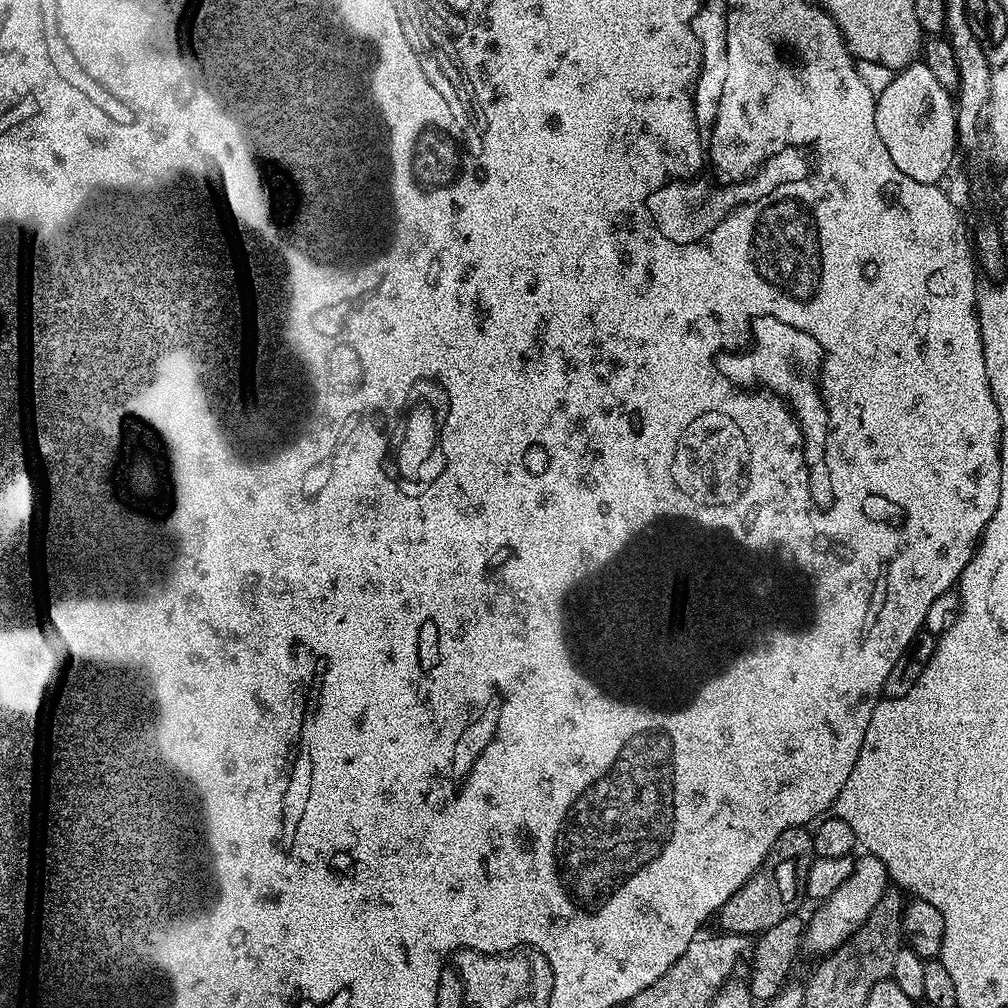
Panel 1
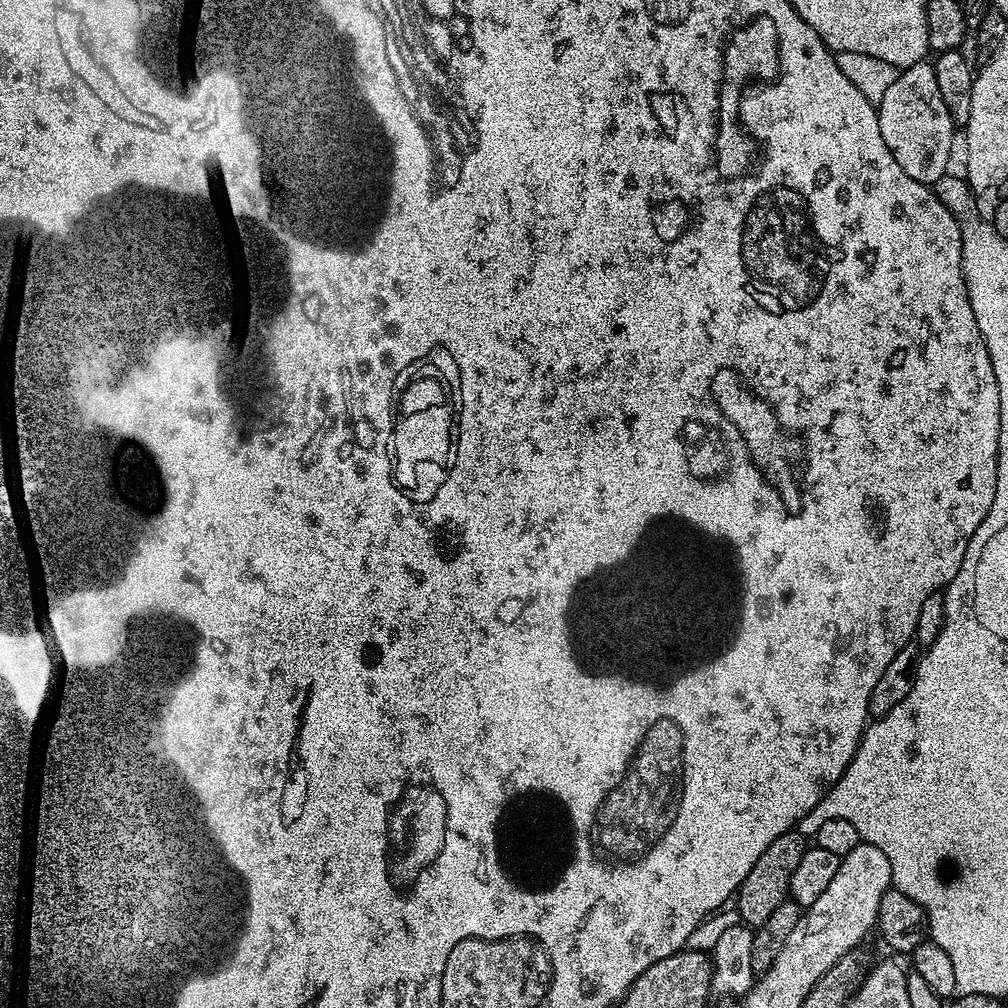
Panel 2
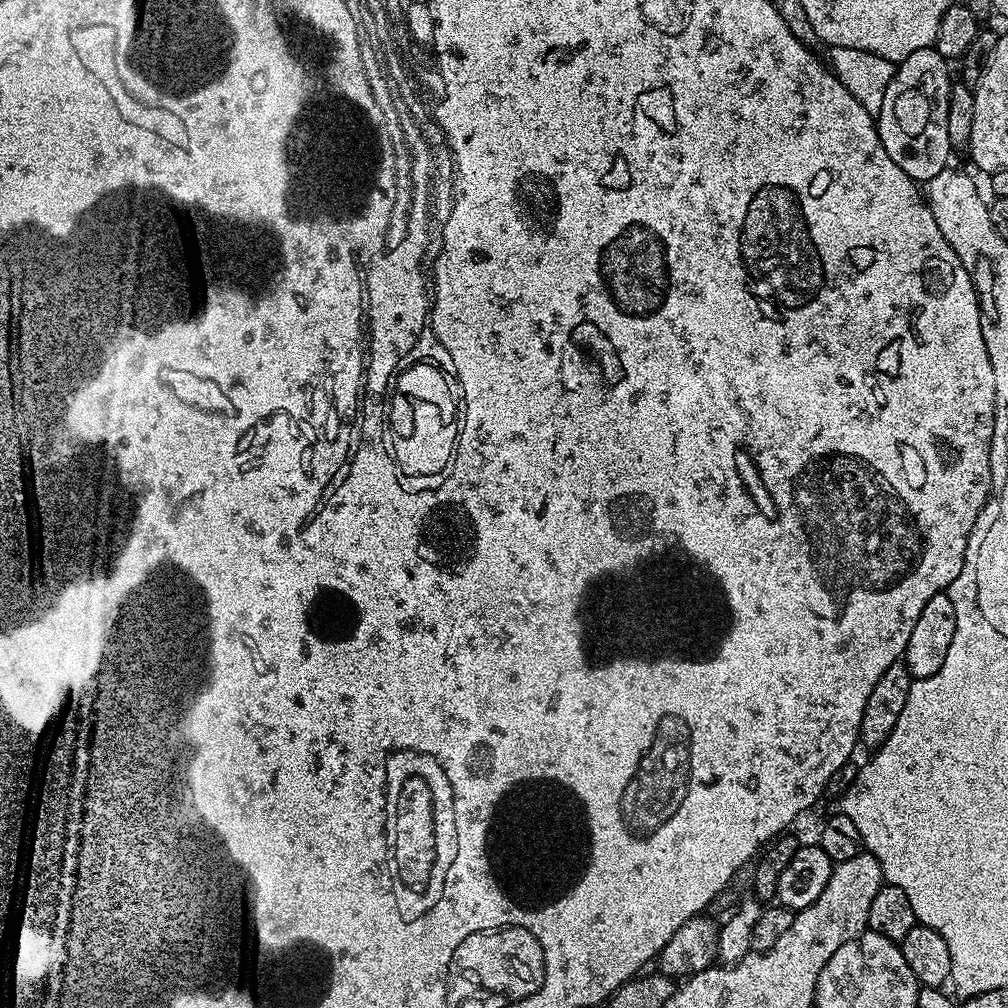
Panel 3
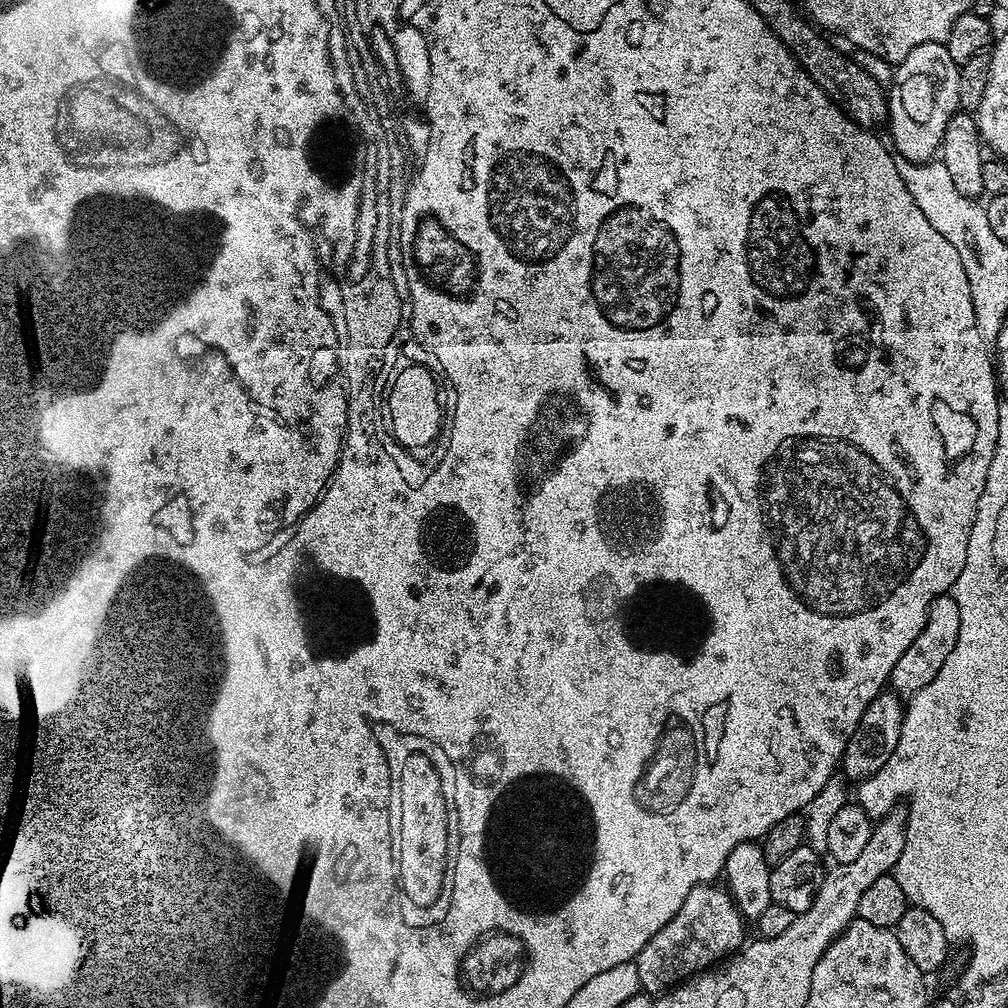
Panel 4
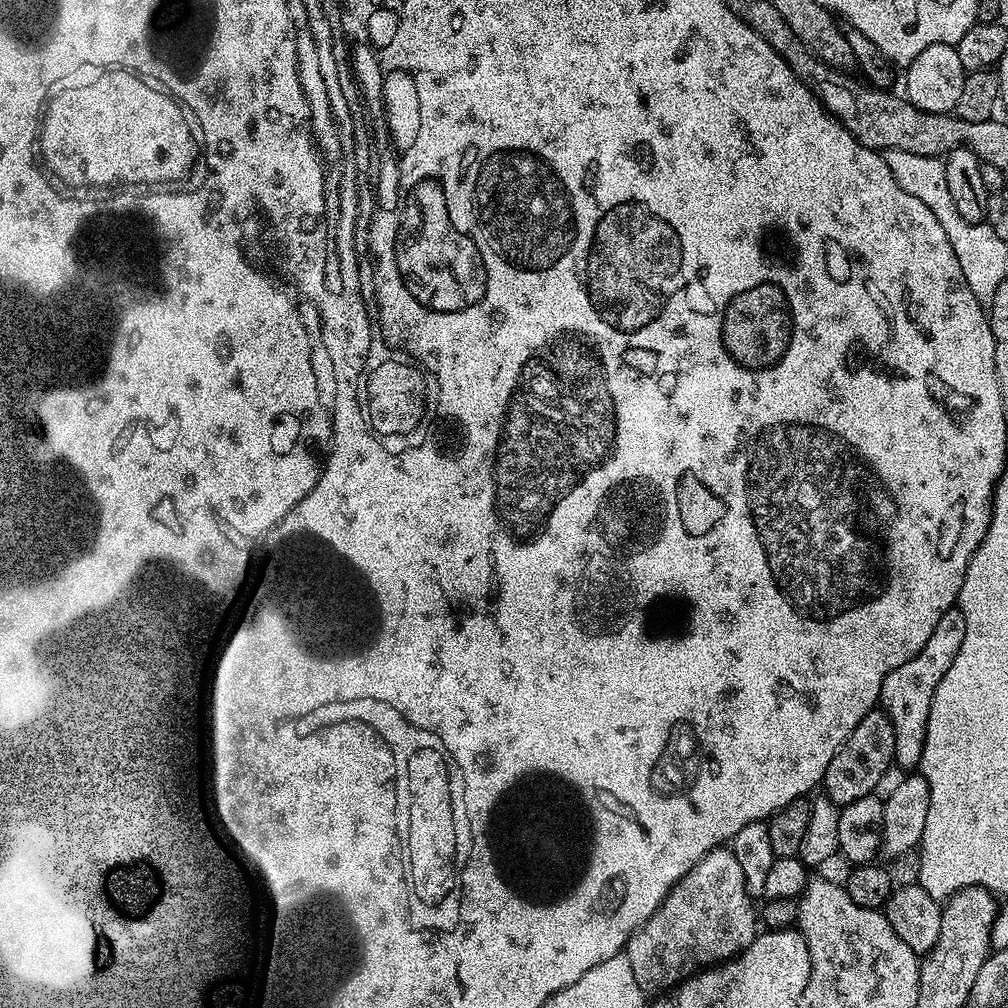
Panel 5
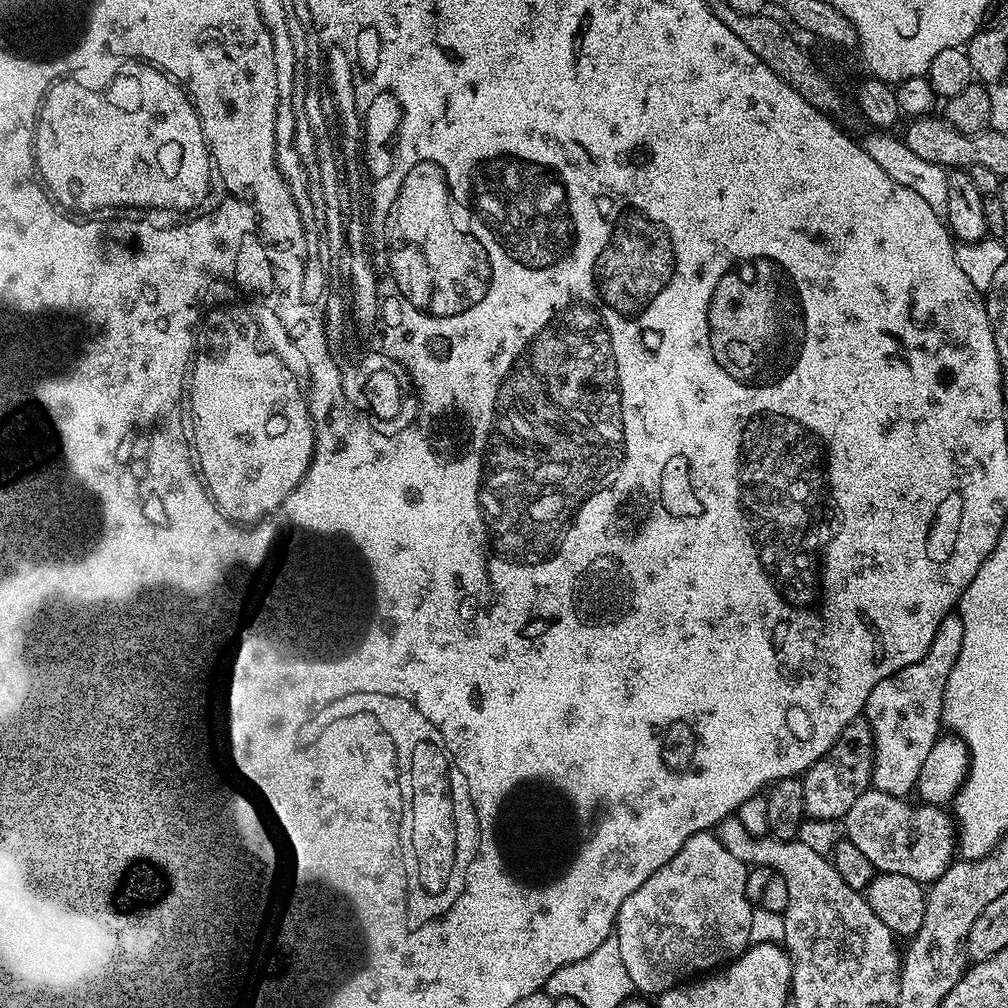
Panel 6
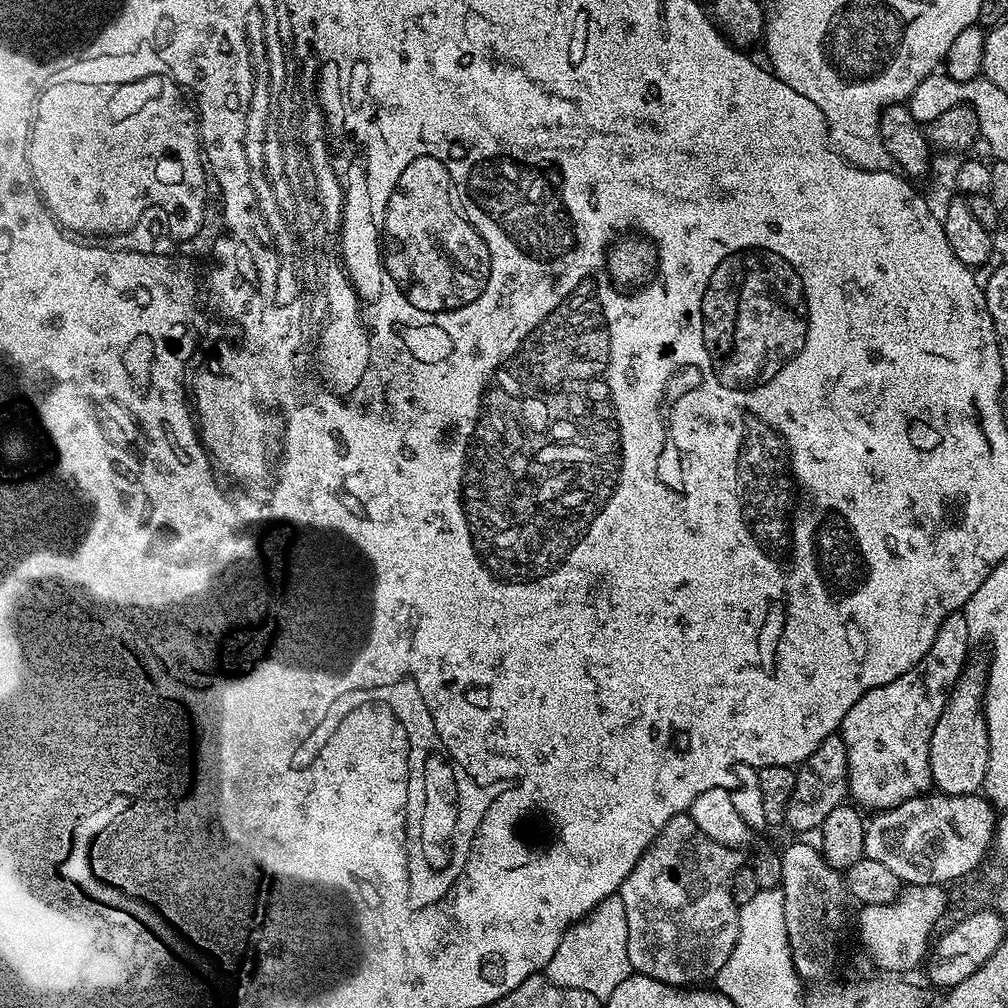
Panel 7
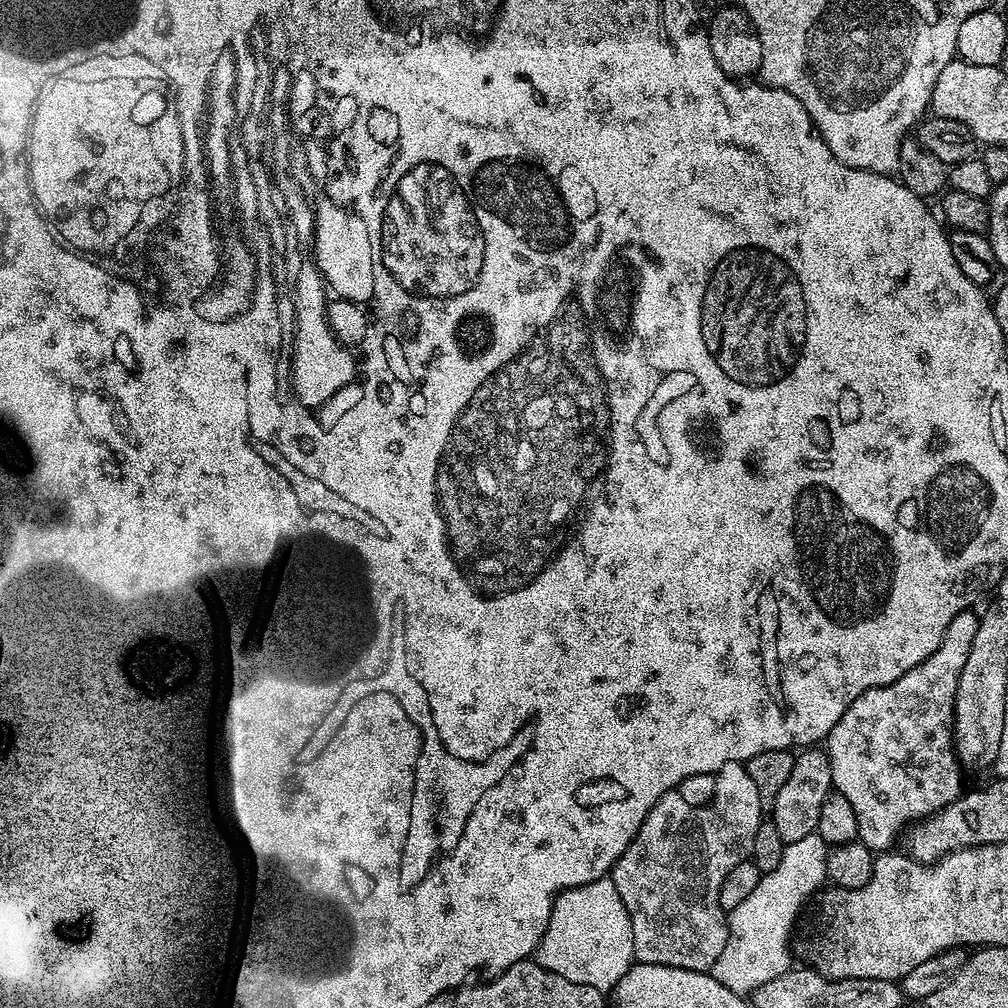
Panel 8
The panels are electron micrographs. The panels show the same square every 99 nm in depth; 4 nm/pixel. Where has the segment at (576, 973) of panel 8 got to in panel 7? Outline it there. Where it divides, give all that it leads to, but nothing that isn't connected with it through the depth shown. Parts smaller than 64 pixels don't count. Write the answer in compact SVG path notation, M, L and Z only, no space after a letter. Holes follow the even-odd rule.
M619 895L607 896L584 919L577 920L560 939L554 956L543 970L554 986L586 990L601 1002L614 994L614 986L629 974L626 912Z

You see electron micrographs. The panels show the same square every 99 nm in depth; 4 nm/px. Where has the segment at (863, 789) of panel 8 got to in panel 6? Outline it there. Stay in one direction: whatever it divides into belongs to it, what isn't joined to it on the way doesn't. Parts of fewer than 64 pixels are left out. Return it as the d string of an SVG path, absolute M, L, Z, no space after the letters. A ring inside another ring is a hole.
M958 614L942 618L938 634L934 634L934 642L930 642L930 650L926 650L921 660L898 670L870 690L862 716L872 731L871 787L901 798L915 789L918 774L922 774L922 762L926 762L926 754L930 754L942 732L946 682L950 670L954 670L954 662L958 662L963 633Z

